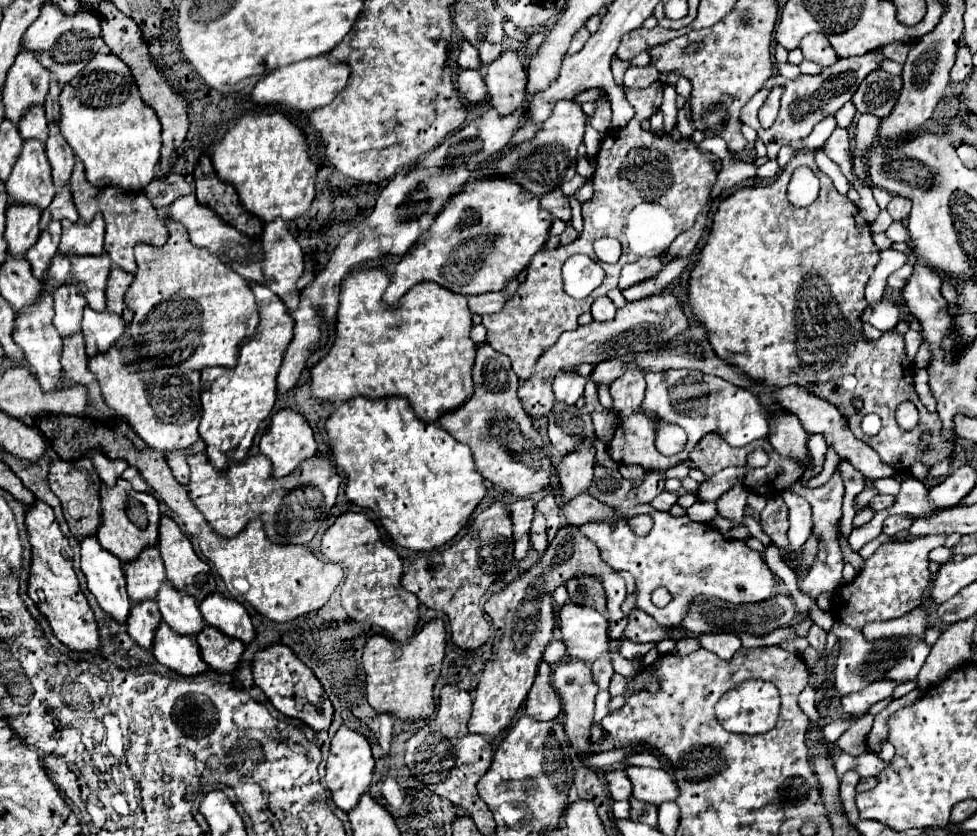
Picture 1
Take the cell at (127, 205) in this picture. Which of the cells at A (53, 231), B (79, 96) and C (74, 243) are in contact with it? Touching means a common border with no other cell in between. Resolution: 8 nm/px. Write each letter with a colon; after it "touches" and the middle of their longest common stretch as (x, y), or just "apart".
A: apart
B: touches (84, 171)
C: touches (104, 227)

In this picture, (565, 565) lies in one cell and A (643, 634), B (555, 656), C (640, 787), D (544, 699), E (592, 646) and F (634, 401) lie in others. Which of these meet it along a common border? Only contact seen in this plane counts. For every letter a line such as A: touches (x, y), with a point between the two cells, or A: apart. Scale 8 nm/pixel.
A: touches (625, 626)
B: touches (544, 650)
C: apart
D: touches (533, 680)
E: touches (607, 633)
F: apart

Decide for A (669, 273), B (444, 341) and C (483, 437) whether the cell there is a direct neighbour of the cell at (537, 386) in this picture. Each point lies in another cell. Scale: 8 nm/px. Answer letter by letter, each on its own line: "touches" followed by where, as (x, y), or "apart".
A: touches (647, 296)
B: apart
C: touches (523, 404)

